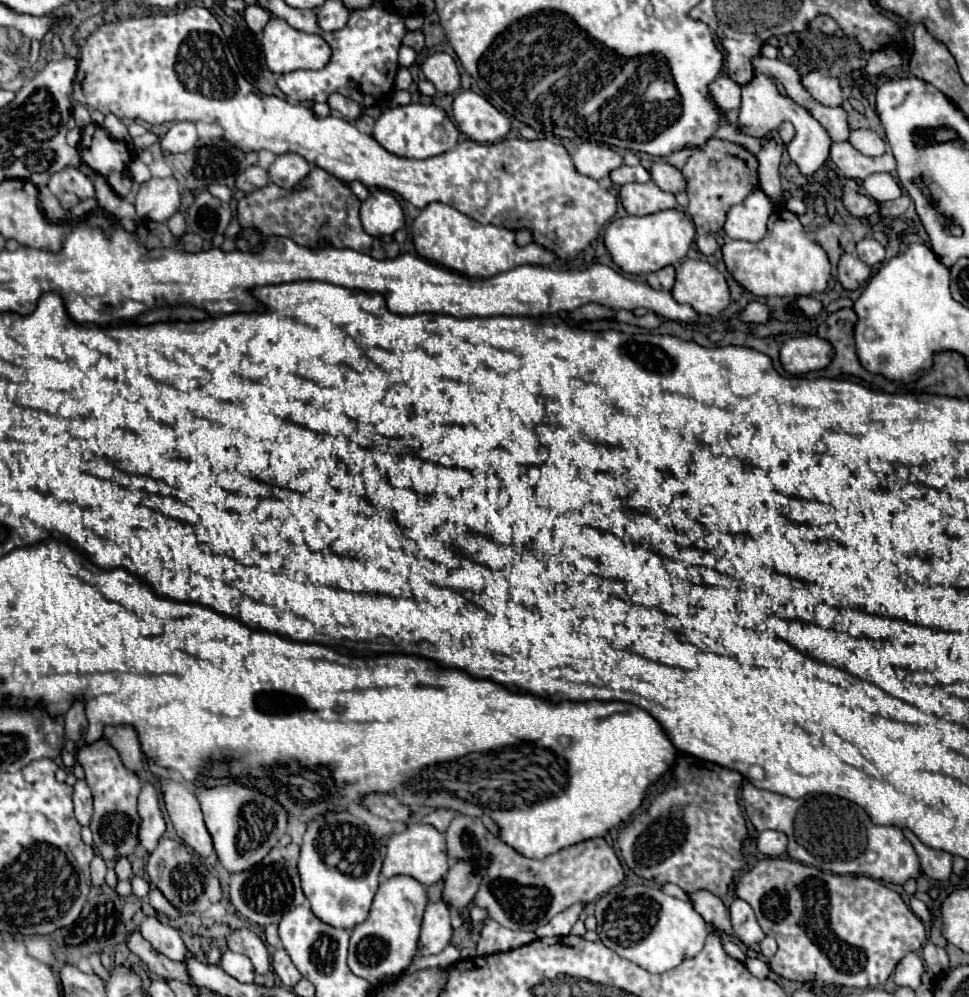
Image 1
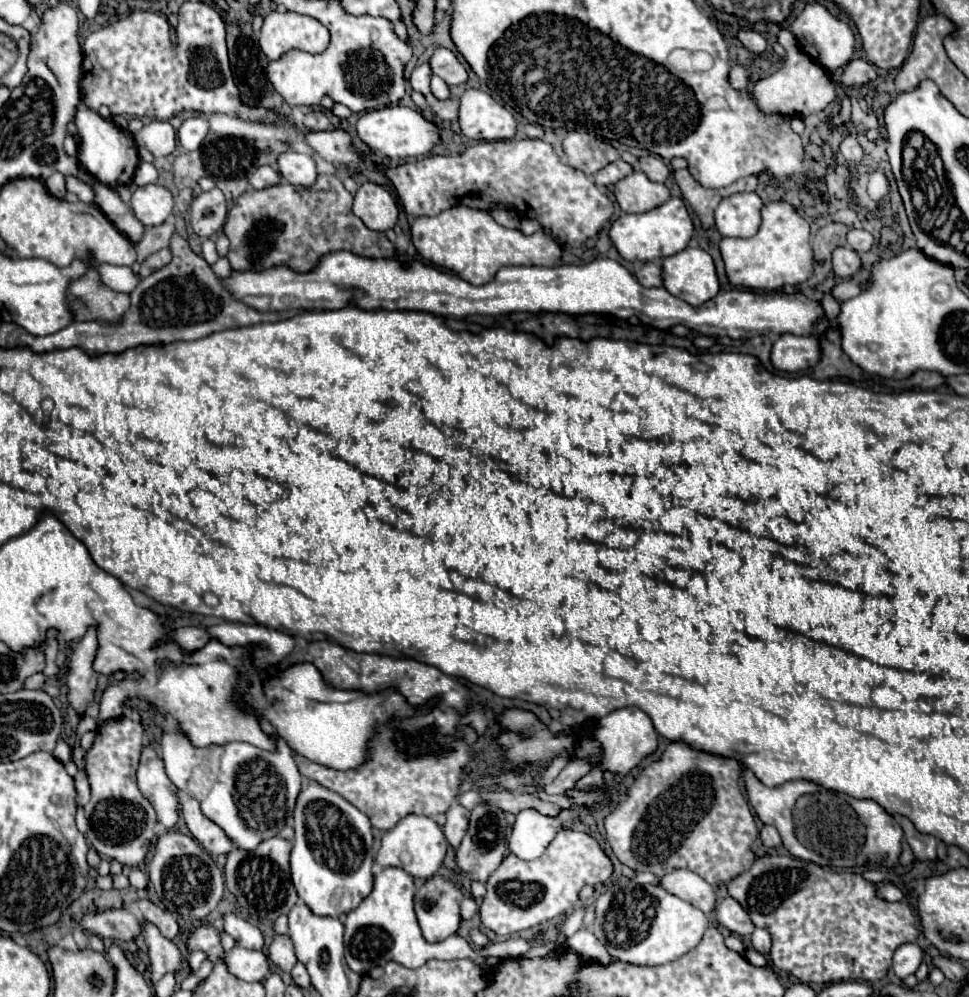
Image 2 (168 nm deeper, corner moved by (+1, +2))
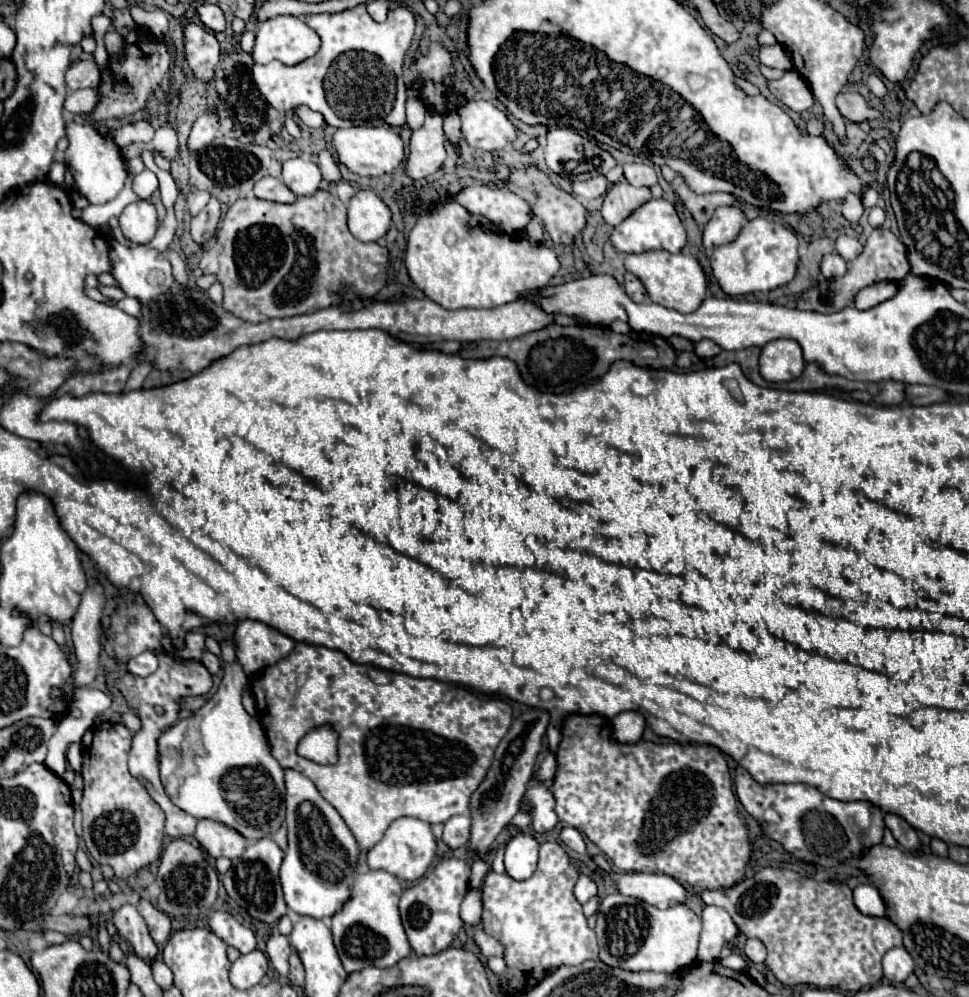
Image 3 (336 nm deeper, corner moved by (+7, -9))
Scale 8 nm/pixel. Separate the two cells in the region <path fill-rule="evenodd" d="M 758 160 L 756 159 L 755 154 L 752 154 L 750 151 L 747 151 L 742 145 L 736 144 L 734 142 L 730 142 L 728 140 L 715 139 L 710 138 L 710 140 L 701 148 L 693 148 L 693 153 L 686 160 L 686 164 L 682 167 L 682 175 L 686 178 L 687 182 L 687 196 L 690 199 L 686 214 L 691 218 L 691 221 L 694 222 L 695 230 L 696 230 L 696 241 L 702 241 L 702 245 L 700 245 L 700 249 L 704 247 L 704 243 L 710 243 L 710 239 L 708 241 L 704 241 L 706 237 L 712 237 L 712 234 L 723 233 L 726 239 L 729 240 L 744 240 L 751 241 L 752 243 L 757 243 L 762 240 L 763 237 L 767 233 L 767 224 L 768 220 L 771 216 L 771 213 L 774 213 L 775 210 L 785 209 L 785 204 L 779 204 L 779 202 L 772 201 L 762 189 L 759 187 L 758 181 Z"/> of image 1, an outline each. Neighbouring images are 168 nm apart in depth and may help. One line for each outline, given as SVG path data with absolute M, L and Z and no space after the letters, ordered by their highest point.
M710 138L710 140L701 148L693 148L693 153L686 160L686 164L682 167L682 175L686 178L687 182L687 196L690 199L686 214L691 218L691 221L694 222L695 230L696 230L696 241L702 241L702 245L700 245L700 249L704 247L704 243L710 243L710 239L708 241L704 241L706 237L712 237L712 234L722 233L724 222L727 218L727 213L731 209L732 206L738 205L738 203L742 203L746 199L746 197L750 196L750 193L754 192L754 189L757 189L759 186L758 181L758 160L756 159L755 154L752 154L750 151L747 151L742 145L736 144L734 142L730 142L728 140L715 139Z
M758 186L742 203L731 207L722 233L729 240L757 243L767 233L771 213L781 208L785 209L785 204L772 201Z

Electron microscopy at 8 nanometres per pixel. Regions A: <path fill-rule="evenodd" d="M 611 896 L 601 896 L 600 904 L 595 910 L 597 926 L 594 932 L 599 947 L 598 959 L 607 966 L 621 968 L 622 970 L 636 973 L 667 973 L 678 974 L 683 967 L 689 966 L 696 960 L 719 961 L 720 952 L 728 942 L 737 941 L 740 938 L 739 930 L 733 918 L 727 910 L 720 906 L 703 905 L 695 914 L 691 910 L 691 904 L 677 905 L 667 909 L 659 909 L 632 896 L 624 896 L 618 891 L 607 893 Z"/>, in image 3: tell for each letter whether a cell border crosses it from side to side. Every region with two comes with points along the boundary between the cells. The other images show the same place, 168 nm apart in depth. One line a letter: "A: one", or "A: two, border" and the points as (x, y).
A: two, border (700, 913), (701, 931), (697, 944), (696, 959)

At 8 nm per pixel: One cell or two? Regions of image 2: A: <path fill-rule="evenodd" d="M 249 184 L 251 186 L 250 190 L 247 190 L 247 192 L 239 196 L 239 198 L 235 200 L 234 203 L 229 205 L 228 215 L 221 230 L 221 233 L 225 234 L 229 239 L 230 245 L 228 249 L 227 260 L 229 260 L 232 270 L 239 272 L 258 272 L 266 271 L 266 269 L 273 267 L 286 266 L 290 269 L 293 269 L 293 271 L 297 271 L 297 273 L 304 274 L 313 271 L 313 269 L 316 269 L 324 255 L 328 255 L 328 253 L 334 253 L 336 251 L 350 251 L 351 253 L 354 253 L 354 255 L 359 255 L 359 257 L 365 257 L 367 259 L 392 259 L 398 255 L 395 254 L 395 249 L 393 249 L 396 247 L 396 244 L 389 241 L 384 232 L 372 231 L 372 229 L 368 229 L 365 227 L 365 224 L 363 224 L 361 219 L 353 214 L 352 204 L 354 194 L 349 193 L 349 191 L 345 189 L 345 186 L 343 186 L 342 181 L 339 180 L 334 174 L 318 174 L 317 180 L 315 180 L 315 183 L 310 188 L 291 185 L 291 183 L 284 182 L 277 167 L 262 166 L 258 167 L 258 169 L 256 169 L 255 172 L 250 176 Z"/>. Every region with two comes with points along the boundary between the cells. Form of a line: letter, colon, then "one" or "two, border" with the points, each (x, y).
A: two, border (282, 180), (280, 183), (266, 188), (255, 189), (251, 187)

